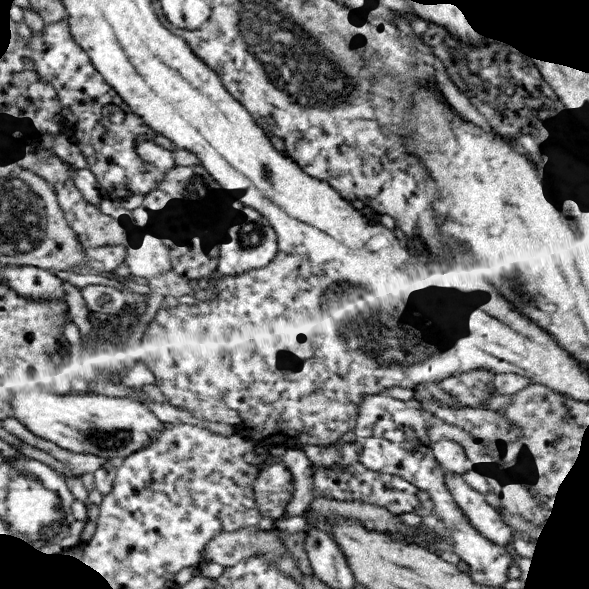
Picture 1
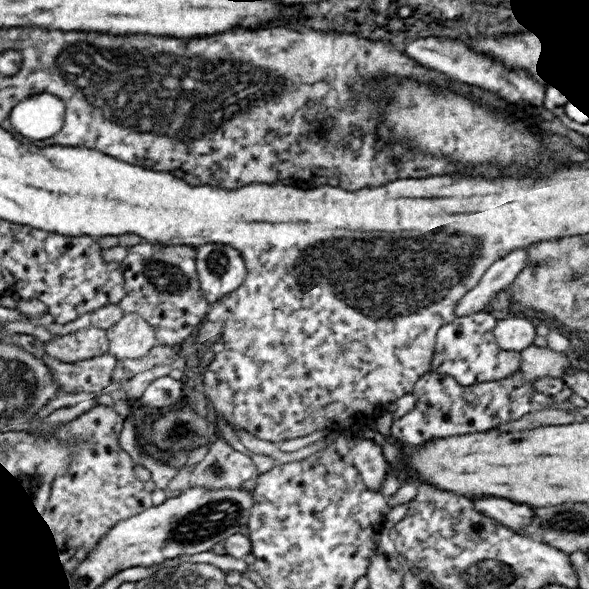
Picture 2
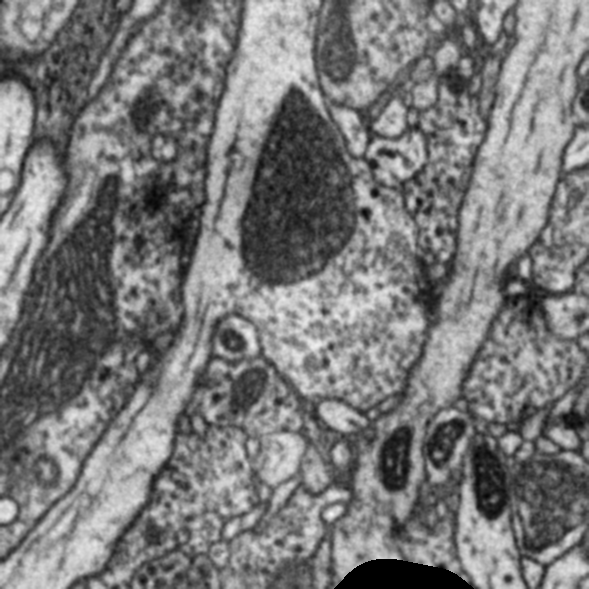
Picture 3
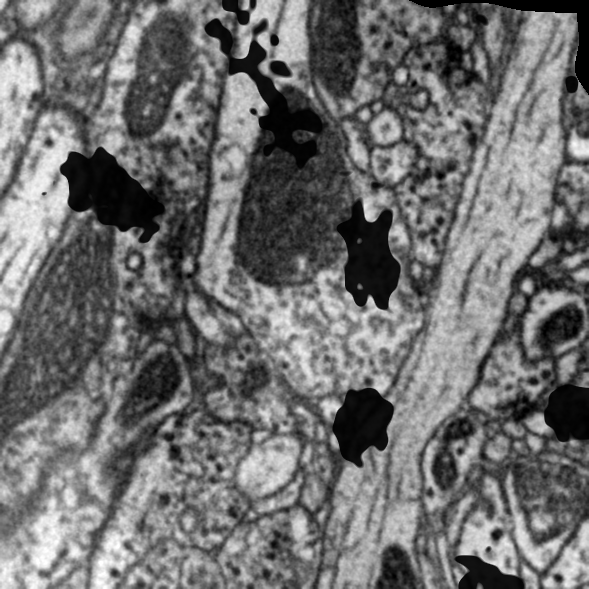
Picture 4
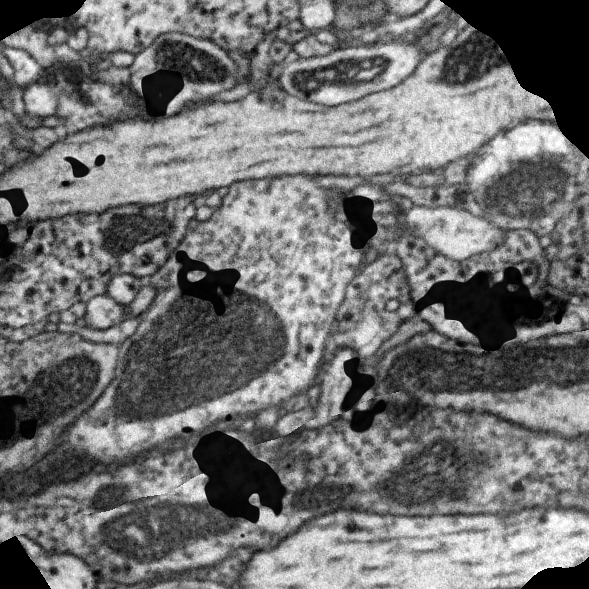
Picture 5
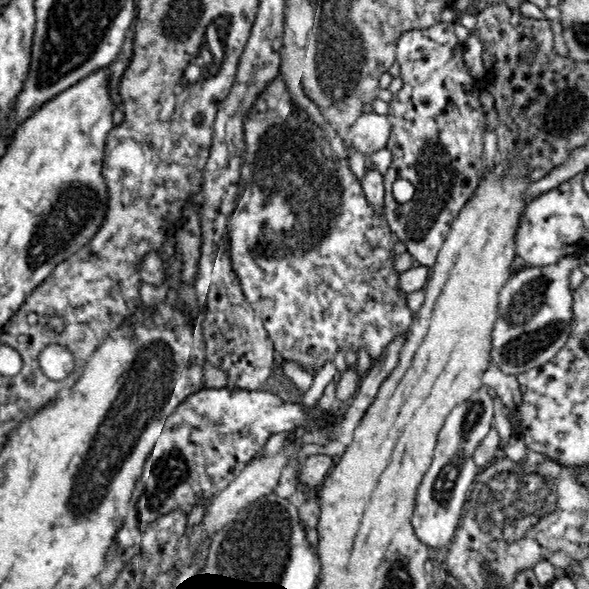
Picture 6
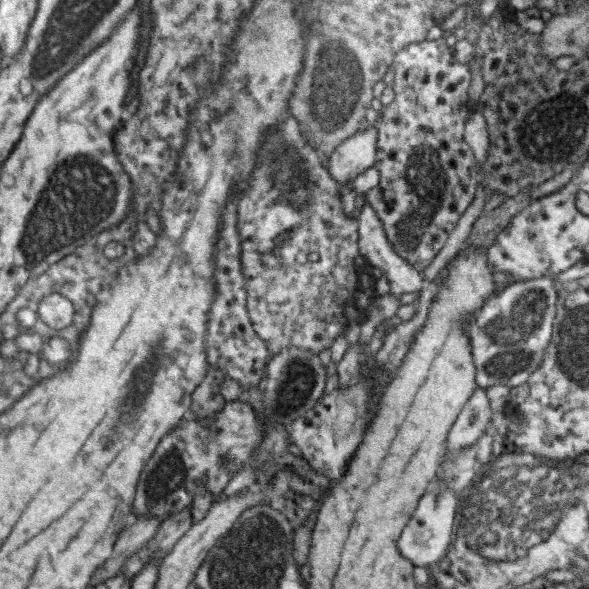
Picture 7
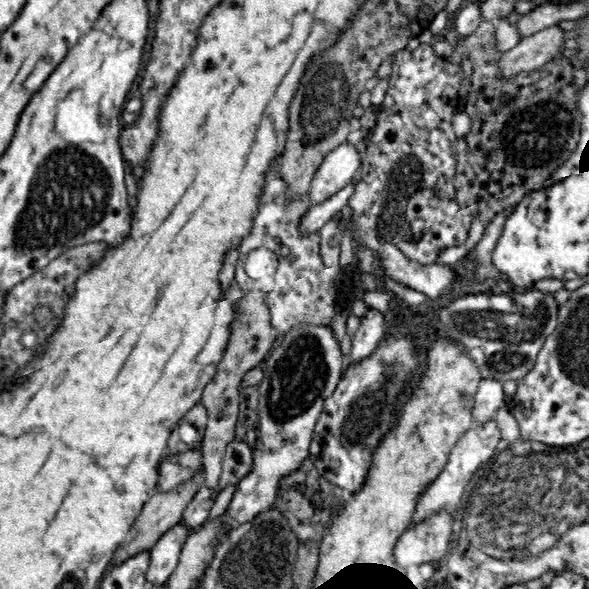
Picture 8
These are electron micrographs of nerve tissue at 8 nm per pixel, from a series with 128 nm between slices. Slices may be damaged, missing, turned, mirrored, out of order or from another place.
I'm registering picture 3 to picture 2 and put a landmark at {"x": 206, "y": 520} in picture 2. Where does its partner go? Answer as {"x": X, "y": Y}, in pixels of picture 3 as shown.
{"x": 485, "y": 459}

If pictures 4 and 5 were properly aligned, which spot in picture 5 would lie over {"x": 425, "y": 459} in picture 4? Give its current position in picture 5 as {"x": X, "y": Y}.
{"x": 351, "y": 100}

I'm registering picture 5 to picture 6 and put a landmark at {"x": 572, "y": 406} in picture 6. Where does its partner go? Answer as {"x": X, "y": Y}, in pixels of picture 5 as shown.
{"x": 240, "y": 2}

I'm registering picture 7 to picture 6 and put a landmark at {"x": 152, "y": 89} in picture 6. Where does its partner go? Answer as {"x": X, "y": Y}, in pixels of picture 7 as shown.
{"x": 156, "y": 78}

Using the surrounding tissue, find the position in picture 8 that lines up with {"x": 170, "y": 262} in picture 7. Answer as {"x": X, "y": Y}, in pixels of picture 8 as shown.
{"x": 160, "y": 265}

